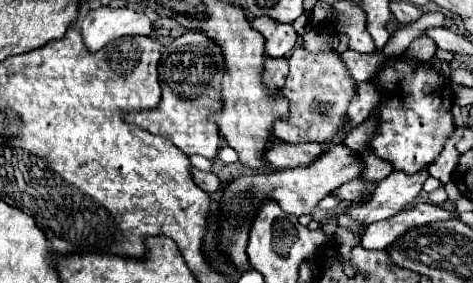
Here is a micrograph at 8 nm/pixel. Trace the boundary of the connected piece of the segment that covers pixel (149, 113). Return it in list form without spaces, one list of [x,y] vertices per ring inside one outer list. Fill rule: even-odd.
[[[188,32],[164,48],[158,64],[158,78],[162,86],[162,98],[156,108],[128,112],[122,118],[130,124],[136,124],[150,134],[168,138],[178,146],[186,156],[200,154],[208,160],[216,158],[220,150],[218,128],[208,116],[220,108],[220,76],[224,74],[220,48],[208,42],[204,32]],[[194,90],[194,94],[192,94]]]

